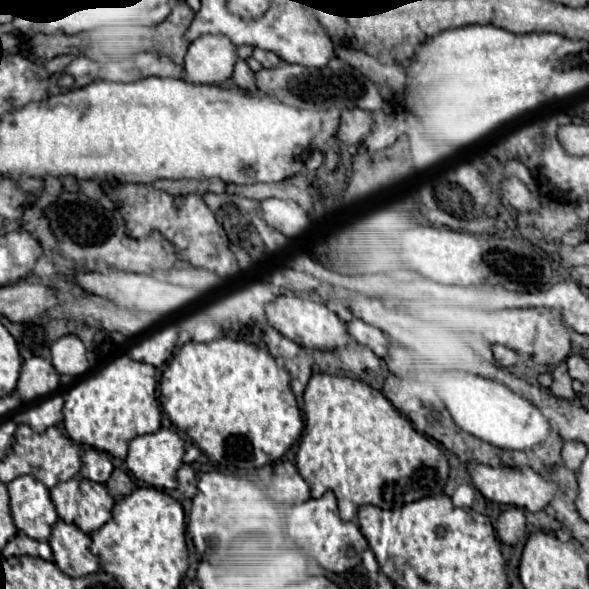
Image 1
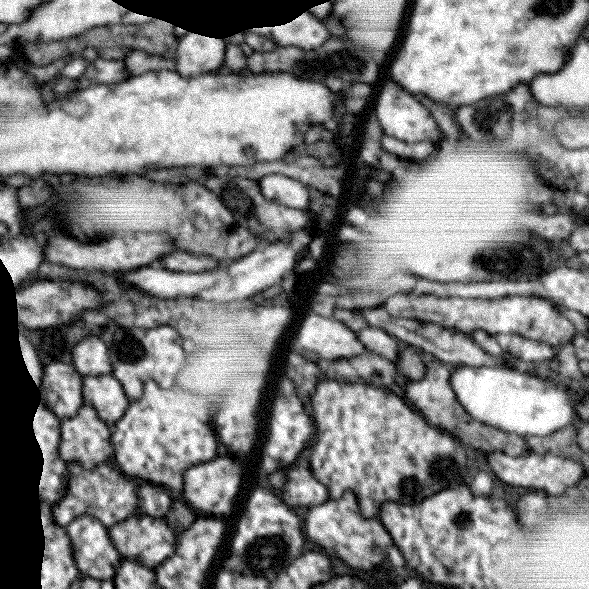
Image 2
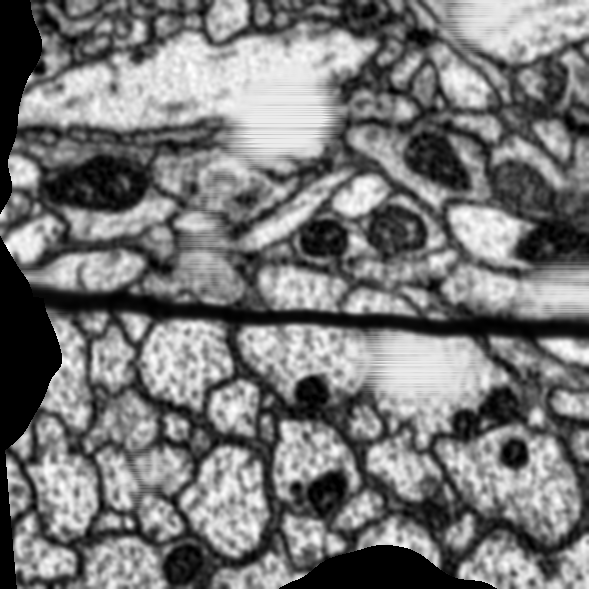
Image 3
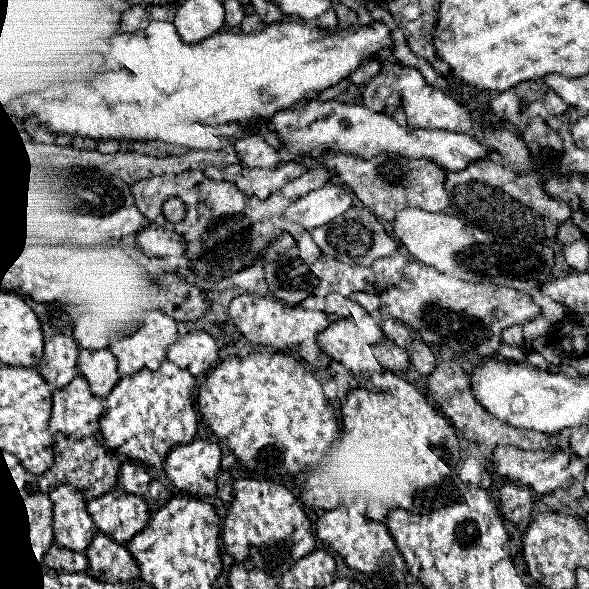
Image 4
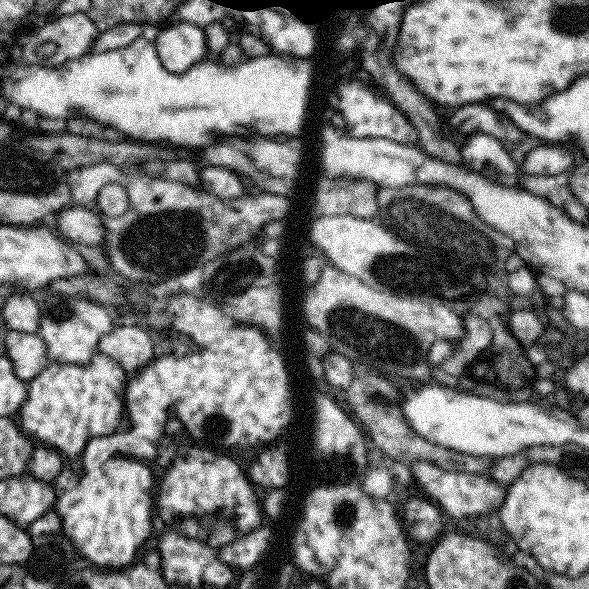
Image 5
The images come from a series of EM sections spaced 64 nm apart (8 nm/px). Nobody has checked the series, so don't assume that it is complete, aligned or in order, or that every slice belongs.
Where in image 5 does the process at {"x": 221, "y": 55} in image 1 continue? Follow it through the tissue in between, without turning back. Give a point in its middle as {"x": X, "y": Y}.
{"x": 179, "y": 47}

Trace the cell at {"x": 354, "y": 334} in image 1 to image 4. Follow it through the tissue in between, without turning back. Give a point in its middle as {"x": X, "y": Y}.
{"x": 393, "y": 329}

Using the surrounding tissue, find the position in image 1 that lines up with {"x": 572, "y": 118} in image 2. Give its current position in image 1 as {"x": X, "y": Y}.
{"x": 573, "y": 124}

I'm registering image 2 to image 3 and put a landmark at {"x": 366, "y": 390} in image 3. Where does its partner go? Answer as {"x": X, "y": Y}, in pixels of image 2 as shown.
{"x": 304, "y": 456}

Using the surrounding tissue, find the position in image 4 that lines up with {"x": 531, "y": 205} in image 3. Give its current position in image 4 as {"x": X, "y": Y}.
{"x": 489, "y": 216}

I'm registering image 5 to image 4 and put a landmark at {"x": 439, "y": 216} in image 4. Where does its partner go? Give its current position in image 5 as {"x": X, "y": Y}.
{"x": 370, "y": 226}

